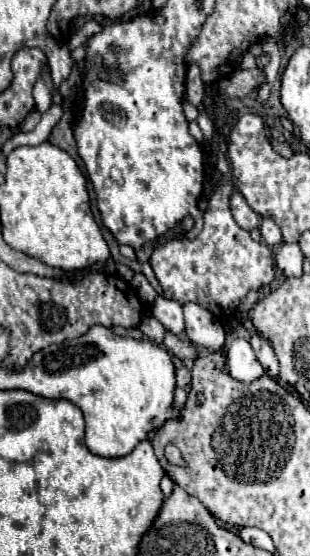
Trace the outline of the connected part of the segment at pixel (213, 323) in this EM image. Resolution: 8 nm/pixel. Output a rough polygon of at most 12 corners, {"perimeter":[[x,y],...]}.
{"perimeter":[[194,302],[184,304],[184,334],[194,346],[224,348],[222,324]]}

